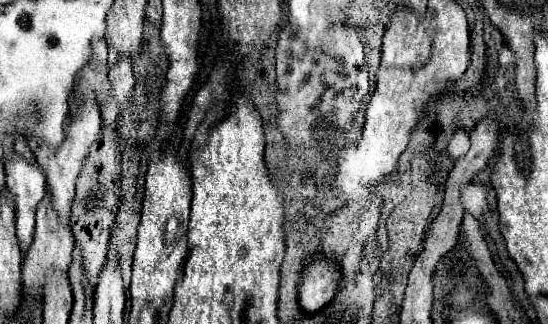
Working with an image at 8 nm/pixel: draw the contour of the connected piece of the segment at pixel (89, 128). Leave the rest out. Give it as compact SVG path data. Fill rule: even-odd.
M85 97L85 103L81 105L79 115L67 127L63 145L57 151L49 153L47 159L41 161L45 179L47 179L47 187L49 187L49 193L51 193L51 203L53 203L53 207L55 207L61 221L71 219L71 203L73 203L73 195L75 195L75 181L77 181L77 177L81 173L83 161L85 161L87 153L89 153L89 147L99 137L101 137L101 113L99 113L99 107L97 107L93 97Z

